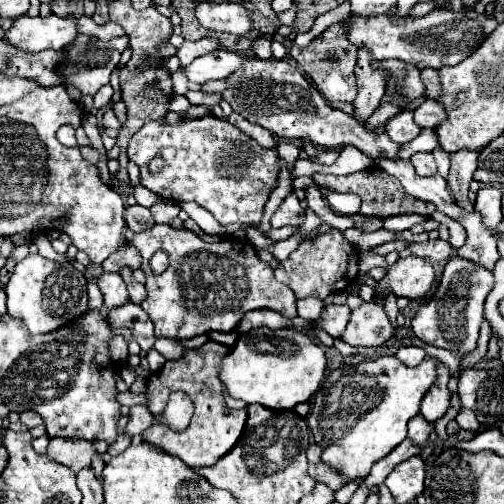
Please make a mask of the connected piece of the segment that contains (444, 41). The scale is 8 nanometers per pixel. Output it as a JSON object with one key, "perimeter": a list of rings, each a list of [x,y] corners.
{"perimeter":[[[433,10],[421,18],[389,18],[389,16],[349,16],[343,20],[347,30],[347,38],[357,48],[367,48],[375,60],[385,58],[399,58],[407,64],[417,66],[419,70],[425,66],[431,68],[443,68],[443,66],[455,66],[467,56],[473,54],[473,50],[491,34],[491,30],[497,28],[497,22],[491,16],[479,14],[479,12],[449,12],[449,10]]]}

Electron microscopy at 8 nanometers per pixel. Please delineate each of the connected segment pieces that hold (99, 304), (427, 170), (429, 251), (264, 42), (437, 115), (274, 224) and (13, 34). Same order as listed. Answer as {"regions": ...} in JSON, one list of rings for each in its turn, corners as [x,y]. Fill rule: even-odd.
{"regions":[[[[95,282],[89,284],[89,308],[103,308],[103,296],[101,296],[101,290]]],[[[417,152],[409,158],[409,162],[413,164],[413,168],[419,176],[433,176],[437,172],[437,166],[435,166],[431,152]]],[[[427,240],[423,244],[411,244],[409,250],[415,254],[415,256],[421,256],[421,258],[427,258],[431,262],[443,262],[443,260],[449,260],[453,256],[453,248],[449,242],[445,240]]],[[[255,38],[251,48],[253,48],[257,58],[263,58],[263,60],[273,58],[273,54],[271,54],[271,40],[267,40],[267,38]]],[[[425,100],[423,104],[419,104],[417,108],[415,108],[415,122],[421,126],[421,128],[435,128],[443,118],[445,118],[445,114],[443,114],[443,108],[435,102],[435,100]]],[[[289,194],[283,204],[277,208],[277,212],[271,216],[271,228],[283,228],[283,226],[301,226],[305,220],[305,212],[299,206],[299,198],[295,194]]],[[[55,14],[47,18],[29,18],[21,16],[13,22],[13,26],[5,32],[5,42],[25,50],[25,52],[41,52],[47,48],[63,50],[77,36],[77,20],[75,18],[59,18]]]]}

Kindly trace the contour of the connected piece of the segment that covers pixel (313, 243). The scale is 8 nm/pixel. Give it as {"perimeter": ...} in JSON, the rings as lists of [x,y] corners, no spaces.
{"perimeter":[[[331,230],[329,234],[319,234],[315,238],[305,238],[297,250],[293,250],[279,266],[275,268],[275,278],[287,284],[297,298],[317,296],[327,298],[339,290],[345,290],[359,274],[359,252],[353,248],[341,232]]]}

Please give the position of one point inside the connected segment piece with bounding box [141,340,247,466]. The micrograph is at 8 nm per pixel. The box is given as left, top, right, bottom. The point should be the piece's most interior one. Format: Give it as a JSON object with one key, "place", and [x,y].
{"place":[214,429]}

